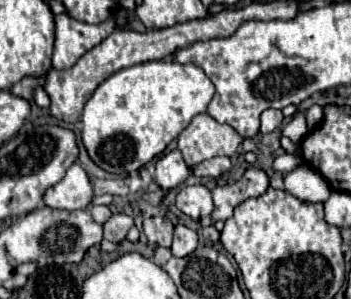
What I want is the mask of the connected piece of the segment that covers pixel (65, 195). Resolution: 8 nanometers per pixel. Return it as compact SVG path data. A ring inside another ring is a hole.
M74 163L72 167L68 167L64 179L44 193L44 203L54 209L74 211L74 209L86 209L92 197L94 197L92 183L86 171L78 163Z

